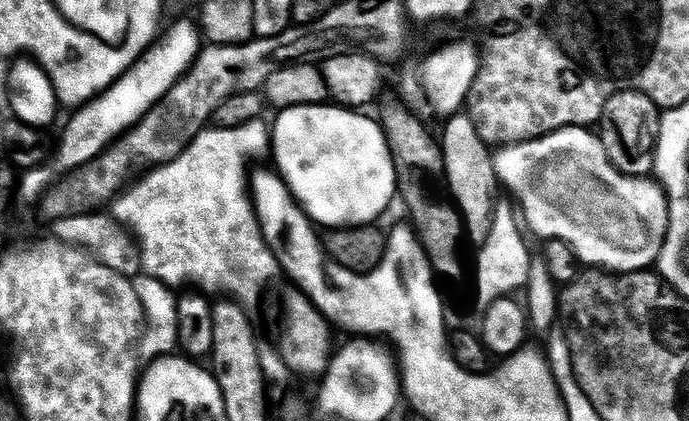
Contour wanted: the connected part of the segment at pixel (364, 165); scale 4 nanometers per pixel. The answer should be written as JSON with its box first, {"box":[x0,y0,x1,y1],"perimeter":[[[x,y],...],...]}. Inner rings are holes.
{"box":[270,104,389,225],"perimeter":[[[313,104],[310,110],[285,108],[280,114],[270,132],[270,148],[276,151],[275,167],[296,197],[296,203],[317,225],[324,220],[352,216],[352,212],[344,212],[348,188],[352,188],[356,172],[368,172],[368,164],[376,164],[364,152],[389,154],[384,129],[375,119],[364,116],[368,114],[363,111],[343,106]]]}

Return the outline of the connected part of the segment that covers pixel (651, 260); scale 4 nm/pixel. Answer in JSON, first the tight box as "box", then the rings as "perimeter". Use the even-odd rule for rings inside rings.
{"box":[492,127,668,272],"perimeter":[[[564,127],[560,131],[546,135],[548,140],[556,140],[558,136],[576,136],[568,148],[564,144],[552,144],[544,156],[533,156],[529,141],[503,145],[504,148],[493,153],[492,164],[497,183],[513,195],[513,201],[519,208],[523,223],[532,229],[532,216],[528,212],[548,212],[548,216],[568,216],[568,220],[576,220],[576,224],[584,224],[584,236],[592,236],[596,240],[596,248],[612,248],[612,252],[628,252],[628,256],[640,256],[640,264],[632,264],[632,272],[645,271],[657,263],[657,250],[663,244],[663,235],[668,229],[668,202],[665,191],[655,179],[649,177],[622,175],[609,161],[605,147],[597,133],[582,127]],[[522,144],[528,152],[522,154]]]}

